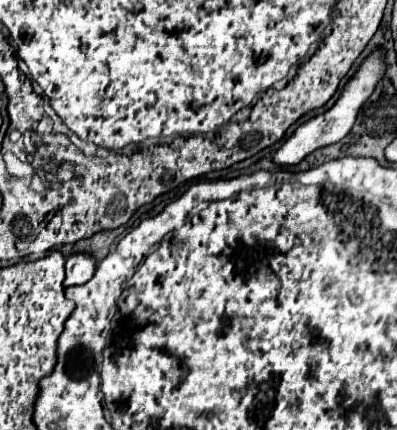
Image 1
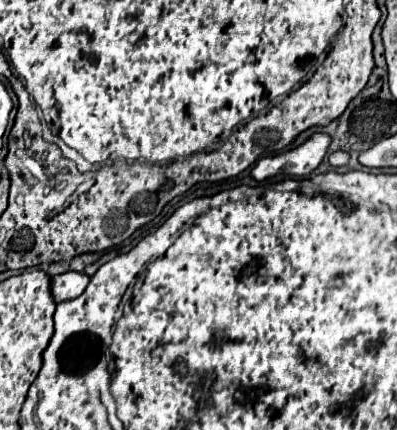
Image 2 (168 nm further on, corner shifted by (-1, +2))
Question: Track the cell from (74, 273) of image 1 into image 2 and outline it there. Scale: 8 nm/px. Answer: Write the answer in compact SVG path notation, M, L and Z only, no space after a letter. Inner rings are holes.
M66 272L66 274L58 274L50 280L50 290L54 296L54 302L60 304L64 300L72 300L76 296L80 296L88 284L88 276L80 274L80 272Z

